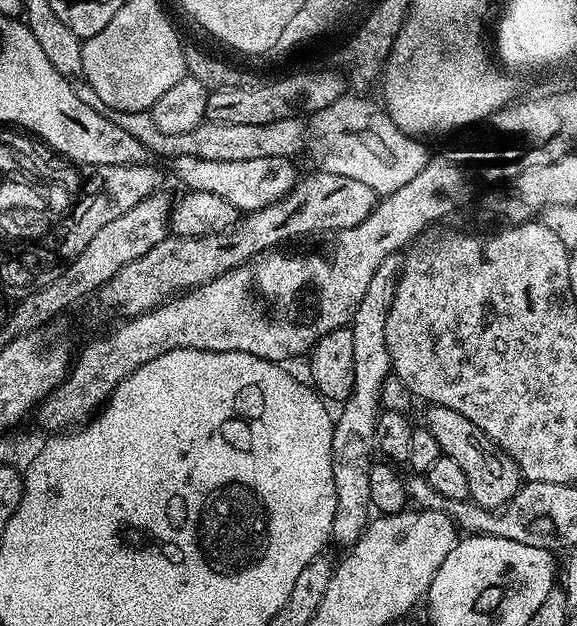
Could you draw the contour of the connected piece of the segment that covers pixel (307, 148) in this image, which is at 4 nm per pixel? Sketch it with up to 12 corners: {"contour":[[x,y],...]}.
{"contour":[[74,90],[150,153],[249,161],[304,151],[384,196],[431,157],[380,105],[345,94],[261,126],[166,134],[150,111]]}

